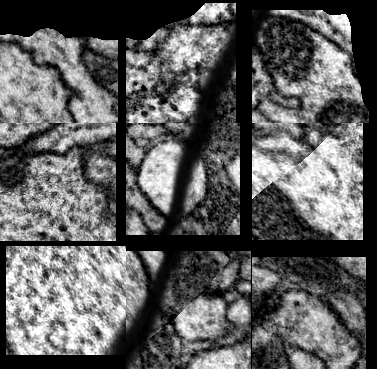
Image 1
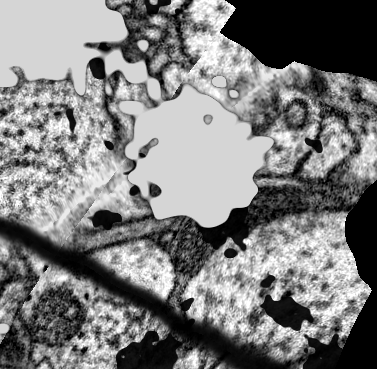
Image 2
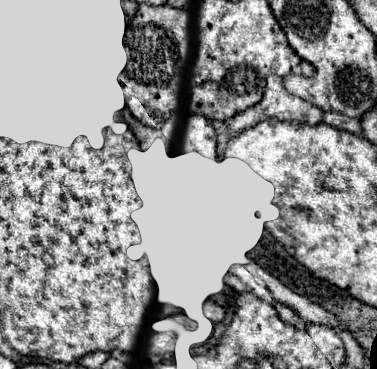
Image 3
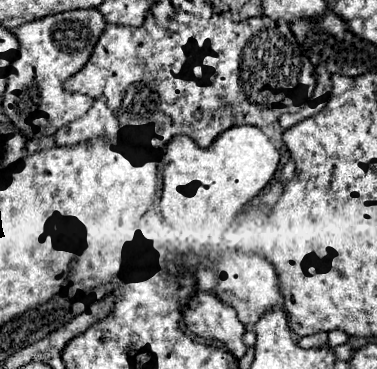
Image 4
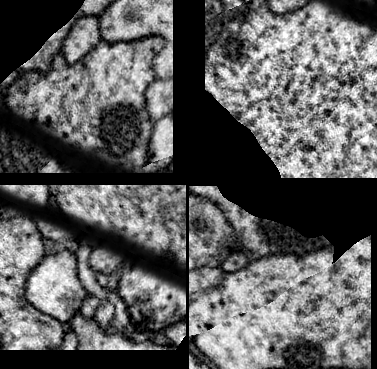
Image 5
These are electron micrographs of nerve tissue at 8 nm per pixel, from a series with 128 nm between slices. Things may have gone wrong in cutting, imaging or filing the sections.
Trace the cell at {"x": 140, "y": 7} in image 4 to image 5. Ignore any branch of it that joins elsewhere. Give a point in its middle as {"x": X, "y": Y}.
{"x": 84, "y": 35}

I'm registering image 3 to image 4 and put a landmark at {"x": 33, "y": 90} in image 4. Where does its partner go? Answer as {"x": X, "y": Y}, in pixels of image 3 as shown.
{"x": 347, "y": 64}

